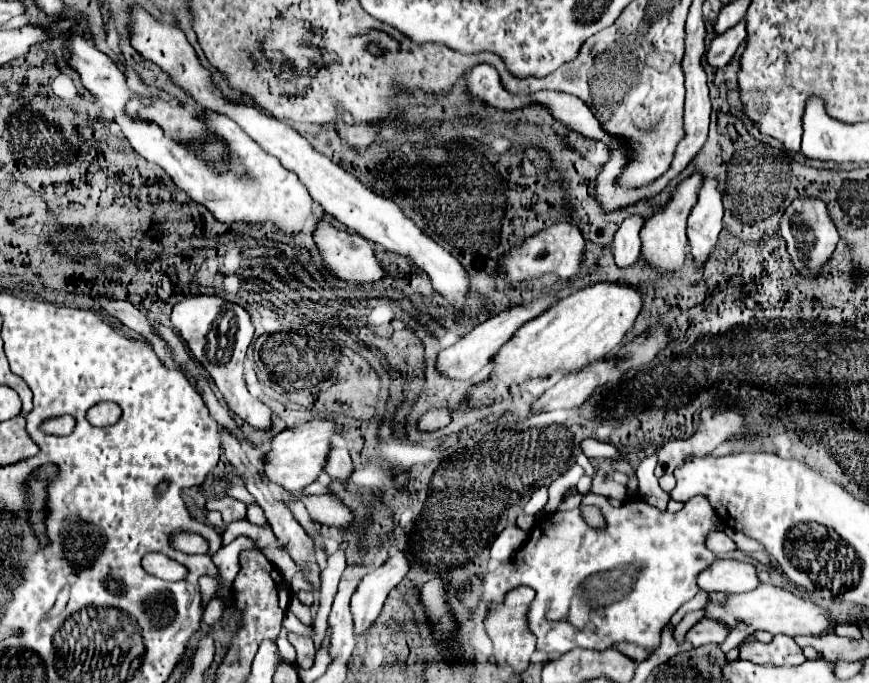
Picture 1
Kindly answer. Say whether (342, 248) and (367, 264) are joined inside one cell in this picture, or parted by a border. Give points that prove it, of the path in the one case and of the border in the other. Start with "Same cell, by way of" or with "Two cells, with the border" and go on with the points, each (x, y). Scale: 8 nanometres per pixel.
Same cell, by way of (355, 257)

